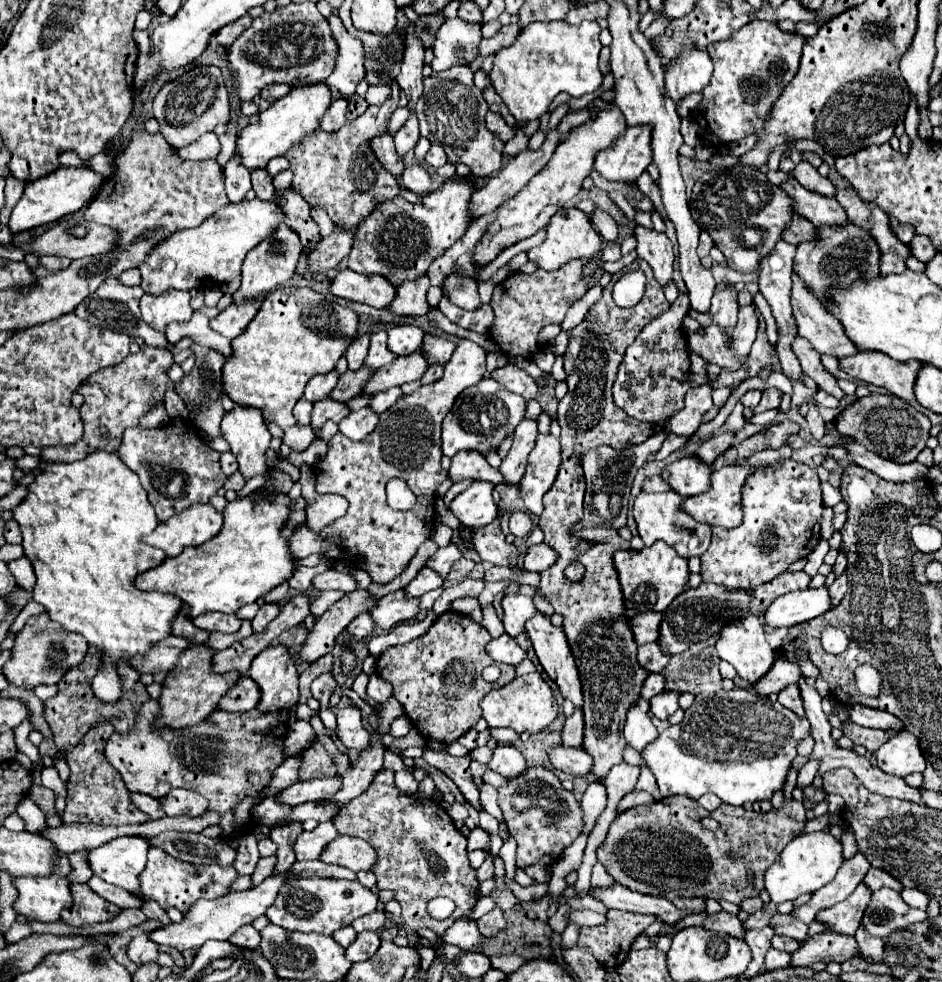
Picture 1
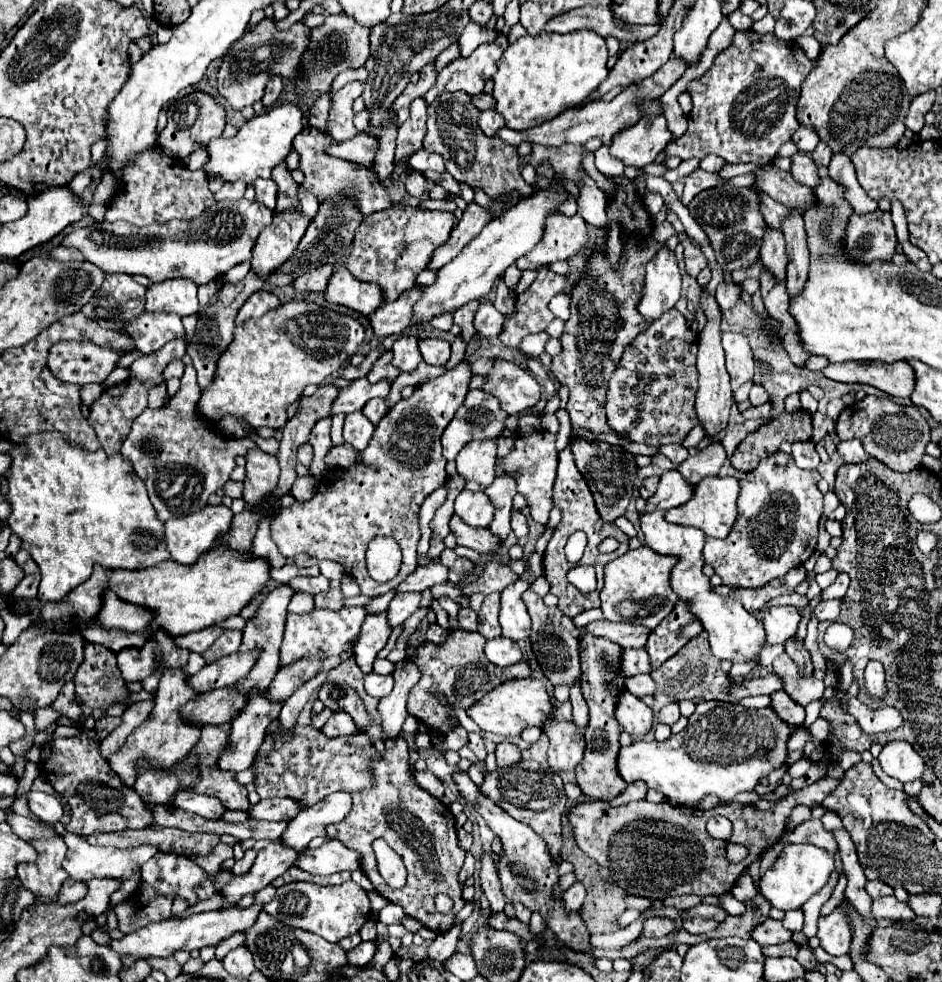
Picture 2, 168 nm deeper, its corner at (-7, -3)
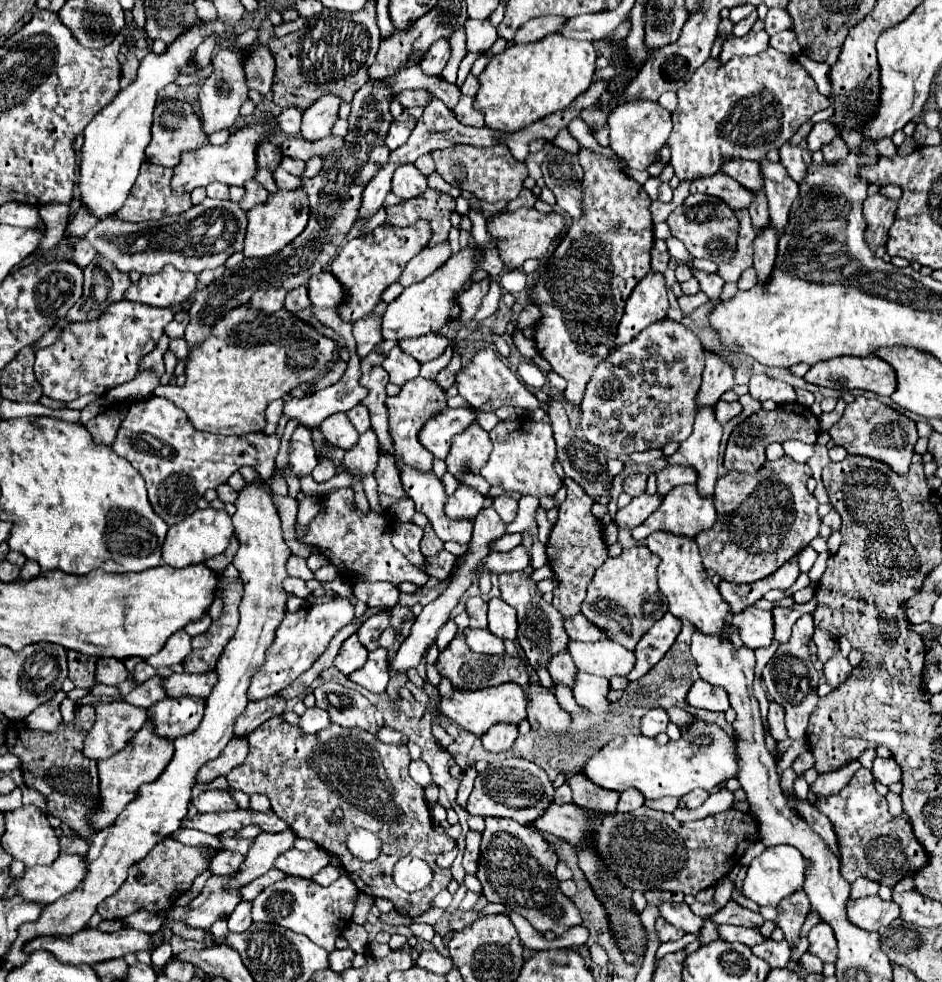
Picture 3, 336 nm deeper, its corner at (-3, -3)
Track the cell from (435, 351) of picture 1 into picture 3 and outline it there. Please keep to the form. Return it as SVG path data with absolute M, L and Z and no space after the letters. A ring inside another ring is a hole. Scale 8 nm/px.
M431 333L431 335L423 335L419 339L403 339L399 341L399 347L409 353L411 357L415 357L419 363L427 363L437 359L439 355L445 353L449 345L449 339L439 335L439 333Z

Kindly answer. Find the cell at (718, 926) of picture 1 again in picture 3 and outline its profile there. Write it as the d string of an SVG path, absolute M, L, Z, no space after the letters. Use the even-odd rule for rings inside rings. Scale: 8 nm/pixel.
M663 903L659 905L661 917L665 917L669 923L673 923L677 929L683 929L685 933L697 933L705 919L695 915L687 903Z

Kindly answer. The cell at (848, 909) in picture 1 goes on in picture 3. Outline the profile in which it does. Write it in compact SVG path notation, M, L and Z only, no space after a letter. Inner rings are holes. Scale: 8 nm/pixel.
M819 923L809 931L809 951L815 953L823 963L837 961L837 943L831 927L827 923Z

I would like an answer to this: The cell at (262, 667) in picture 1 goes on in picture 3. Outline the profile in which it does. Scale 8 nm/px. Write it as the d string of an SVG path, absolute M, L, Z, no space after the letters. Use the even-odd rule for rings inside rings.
M247 735L233 737L217 759L205 763L199 769L199 783L209 783L219 775L227 775L233 767L237 767L237 765L241 765L245 761L247 753L249 753L247 751Z

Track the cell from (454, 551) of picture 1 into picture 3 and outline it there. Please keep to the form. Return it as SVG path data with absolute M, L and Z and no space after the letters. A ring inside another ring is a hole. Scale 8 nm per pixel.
M387 581L379 583L355 583L355 597L369 607L395 607L399 603L399 587Z

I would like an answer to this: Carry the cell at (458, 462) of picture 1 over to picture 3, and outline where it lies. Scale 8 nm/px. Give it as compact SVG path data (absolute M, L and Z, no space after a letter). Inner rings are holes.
M473 423L467 431L455 435L451 451L445 459L449 473L473 473L479 475L483 463L487 463L491 455L491 439L489 433Z

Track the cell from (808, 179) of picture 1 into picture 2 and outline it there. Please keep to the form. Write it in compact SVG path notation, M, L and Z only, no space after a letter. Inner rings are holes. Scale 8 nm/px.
M795 153L791 157L791 175L795 181L799 181L801 185L807 185L807 187L815 187L819 183L817 165L813 163L813 159L807 153Z

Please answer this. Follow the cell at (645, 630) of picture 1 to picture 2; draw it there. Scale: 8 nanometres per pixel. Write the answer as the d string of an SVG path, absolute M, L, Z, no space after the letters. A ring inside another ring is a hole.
M595 621L595 623L587 623L581 629L583 635L595 635L595 637L605 637L611 639L613 643L619 643L619 647L633 647L633 649L643 649L645 641L649 637L649 629L641 627L641 625L631 625L631 623L611 623L611 621Z

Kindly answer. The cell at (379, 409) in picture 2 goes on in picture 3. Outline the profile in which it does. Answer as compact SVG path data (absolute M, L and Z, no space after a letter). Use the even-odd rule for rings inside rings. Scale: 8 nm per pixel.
M355 405L351 411L347 411L347 417L351 419L351 423L355 425L355 429L359 431L359 433L365 433L369 427L371 427L371 415L369 415L369 411L367 411L367 407L365 405Z

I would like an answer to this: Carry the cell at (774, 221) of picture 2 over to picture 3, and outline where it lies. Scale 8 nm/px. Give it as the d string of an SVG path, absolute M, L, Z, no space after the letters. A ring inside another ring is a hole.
M723 171L711 175L711 177L701 177L695 179L691 185L691 193L707 193L723 199L729 203L731 209L747 209L753 203L753 191L741 187L735 179L727 177Z

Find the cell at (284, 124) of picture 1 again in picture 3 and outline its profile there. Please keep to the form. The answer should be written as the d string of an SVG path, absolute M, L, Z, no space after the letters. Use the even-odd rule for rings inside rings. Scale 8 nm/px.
M255 121L247 127L243 127L241 131L231 133L231 137L227 139L227 143L223 145L205 145L197 151L185 151L181 163L173 169L173 187L175 191L179 191L179 187L183 191L193 191L195 187L207 187L213 181L221 181L227 185L243 185L249 179L255 179L257 175L257 147L263 143L263 139L269 139L269 135L273 135L275 125L273 121Z

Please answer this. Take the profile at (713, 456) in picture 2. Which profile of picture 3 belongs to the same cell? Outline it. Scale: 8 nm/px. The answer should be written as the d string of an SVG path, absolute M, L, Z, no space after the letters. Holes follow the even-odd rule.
M667 465L657 473L657 491L667 495L671 489L685 485L685 483L697 483L697 473L693 467L683 465Z

